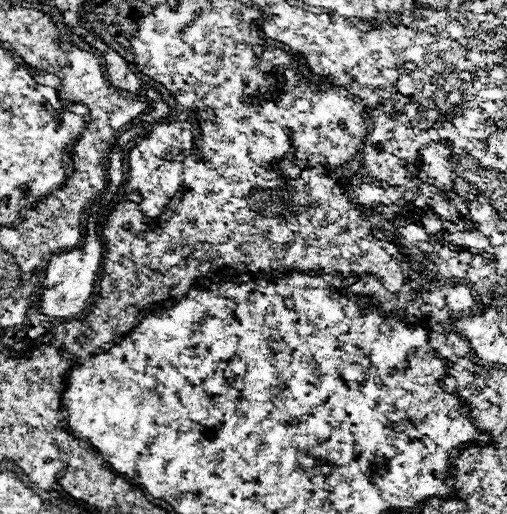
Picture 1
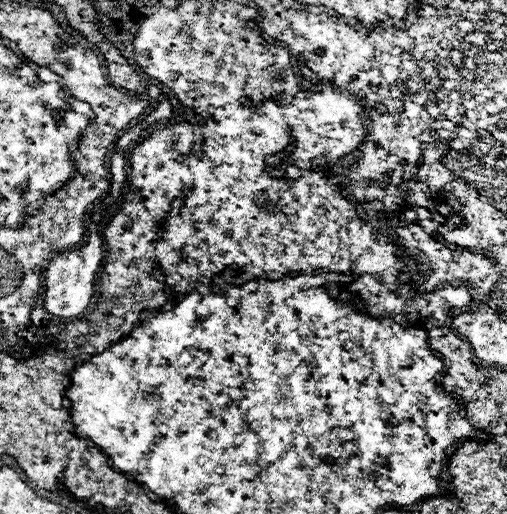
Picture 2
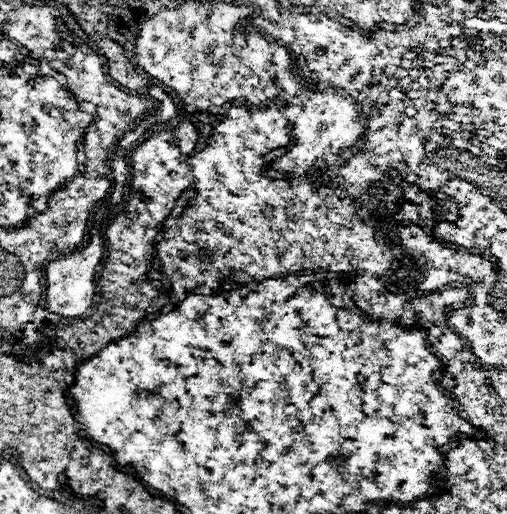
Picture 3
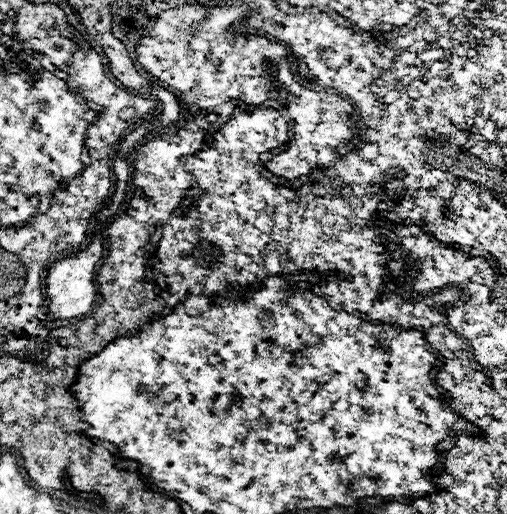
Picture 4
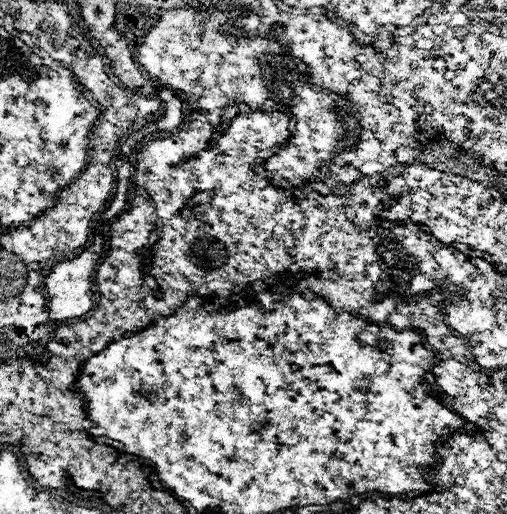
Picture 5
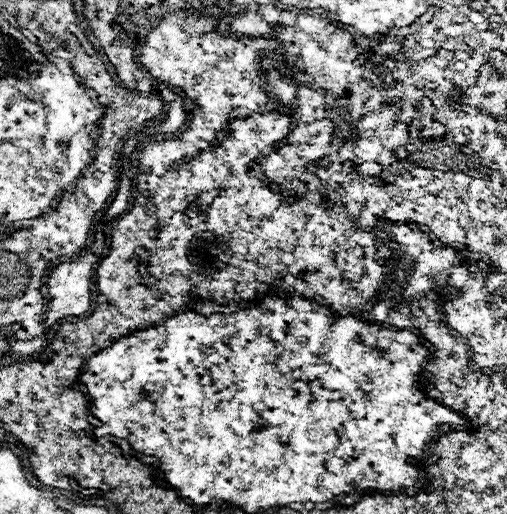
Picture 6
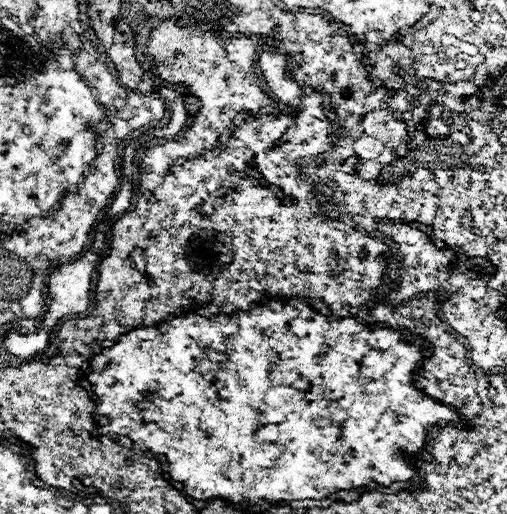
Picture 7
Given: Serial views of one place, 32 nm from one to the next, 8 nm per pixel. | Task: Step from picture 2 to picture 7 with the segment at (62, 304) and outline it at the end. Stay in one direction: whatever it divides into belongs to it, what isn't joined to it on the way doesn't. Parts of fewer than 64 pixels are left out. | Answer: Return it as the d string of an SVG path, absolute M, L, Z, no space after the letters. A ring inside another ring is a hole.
M86 252L82 258L62 264L54 270L48 279L49 308L44 316L44 324L54 324L68 314L82 314L90 306L90 284L96 264L100 262L98 254Z

